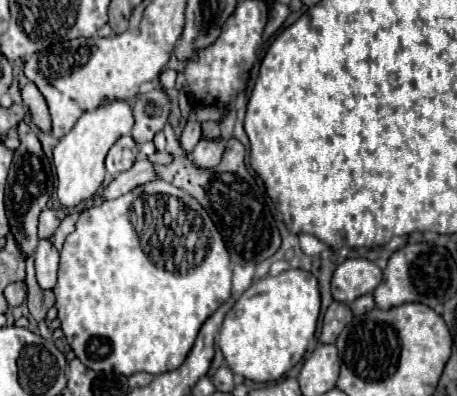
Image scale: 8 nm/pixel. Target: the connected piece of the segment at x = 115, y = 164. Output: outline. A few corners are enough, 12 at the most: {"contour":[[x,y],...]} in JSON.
{"contour":[[120,137],[106,155],[106,171],[118,175],[134,165],[138,147]]}

